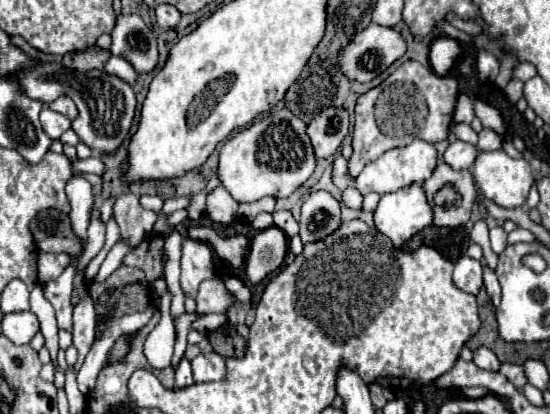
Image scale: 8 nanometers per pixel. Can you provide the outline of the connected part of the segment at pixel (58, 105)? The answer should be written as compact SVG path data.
M59 97L57 101L53 101L51 105L49 105L53 111L57 111L57 113L61 113L61 115L65 115L65 117L69 117L69 119L75 119L77 117L77 107L75 107L75 103L69 99L69 97Z

